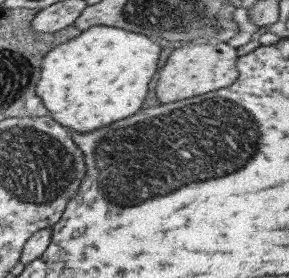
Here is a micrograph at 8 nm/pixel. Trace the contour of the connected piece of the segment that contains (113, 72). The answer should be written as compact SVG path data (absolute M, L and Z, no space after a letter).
M88 28L41 58L36 96L60 126L74 132L92 132L132 116L140 108L148 92L146 84L156 72L160 48L154 40L148 35L120 28Z

